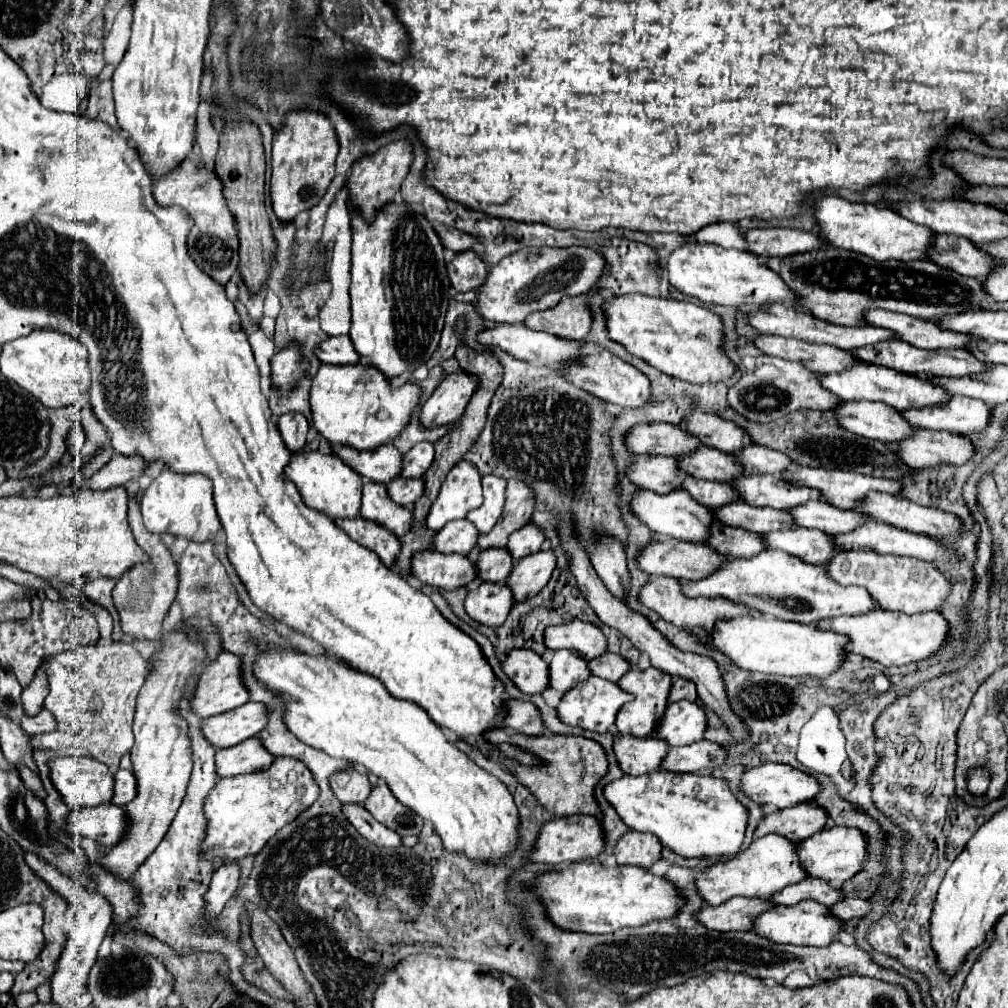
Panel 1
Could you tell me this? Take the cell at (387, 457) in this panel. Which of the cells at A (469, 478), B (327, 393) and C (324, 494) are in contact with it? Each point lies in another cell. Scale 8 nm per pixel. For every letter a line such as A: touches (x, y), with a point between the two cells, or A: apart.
A: apart
B: touches (360, 449)
C: touches (346, 463)

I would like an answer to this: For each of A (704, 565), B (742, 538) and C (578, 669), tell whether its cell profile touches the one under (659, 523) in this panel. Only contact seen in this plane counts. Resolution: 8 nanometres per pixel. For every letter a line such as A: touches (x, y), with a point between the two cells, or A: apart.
A: touches (681, 539)
B: touches (709, 531)
C: apart

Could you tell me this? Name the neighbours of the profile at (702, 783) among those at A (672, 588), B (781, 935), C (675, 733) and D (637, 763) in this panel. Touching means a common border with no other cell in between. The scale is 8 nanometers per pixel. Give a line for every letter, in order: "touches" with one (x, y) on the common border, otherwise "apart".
A: apart
B: apart
C: apart
D: touches (642, 773)

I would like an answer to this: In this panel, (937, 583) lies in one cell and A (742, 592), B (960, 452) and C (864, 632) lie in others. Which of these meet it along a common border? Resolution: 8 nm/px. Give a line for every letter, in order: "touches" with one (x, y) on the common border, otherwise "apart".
A: touches (853, 584)
B: apart
C: touches (908, 613)

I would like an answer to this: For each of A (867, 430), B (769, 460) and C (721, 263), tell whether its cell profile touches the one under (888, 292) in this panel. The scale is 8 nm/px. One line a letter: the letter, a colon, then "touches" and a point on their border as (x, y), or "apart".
A: apart
B: apart
C: touches (783, 280)

